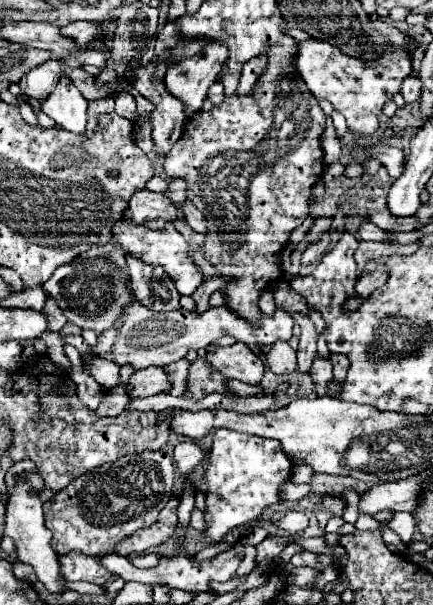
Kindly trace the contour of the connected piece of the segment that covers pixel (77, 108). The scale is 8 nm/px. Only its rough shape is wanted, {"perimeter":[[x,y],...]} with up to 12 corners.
{"perimeter":[[68,77],[42,111],[72,133],[86,131],[88,101]]}

